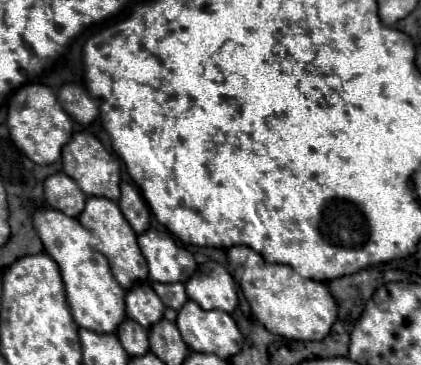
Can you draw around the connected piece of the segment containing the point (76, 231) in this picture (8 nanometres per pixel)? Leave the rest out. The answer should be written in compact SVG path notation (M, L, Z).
M52 208L36 210L32 214L32 224L44 244L44 252L60 266L66 298L76 324L80 328L88 328L100 334L116 332L120 322L126 318L124 314L126 290L112 276L108 260L90 246L88 230L84 230L78 218L68 218L66 214L60 214L60 210Z

